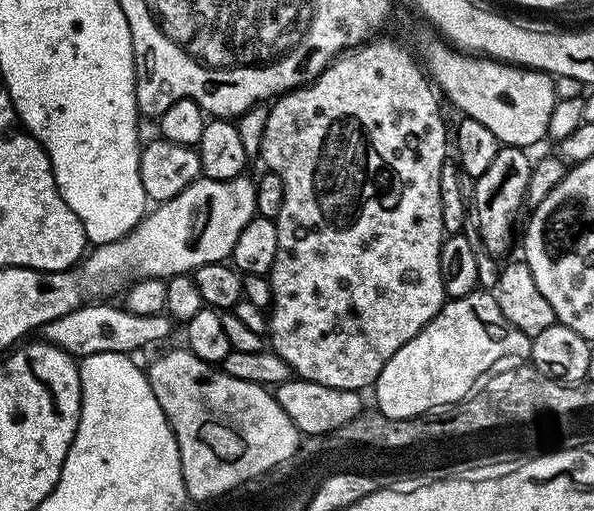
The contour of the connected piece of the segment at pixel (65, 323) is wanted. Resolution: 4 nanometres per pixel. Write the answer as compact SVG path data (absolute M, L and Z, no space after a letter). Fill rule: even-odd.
M96 300L86 306L79 306L73 312L65 312L57 320L42 327L41 334L52 346L59 346L76 360L93 356L97 352L117 352L128 356L142 346L151 346L154 342L163 342L171 334L173 319L164 312L153 316L137 316L122 305L111 306L110 301Z

